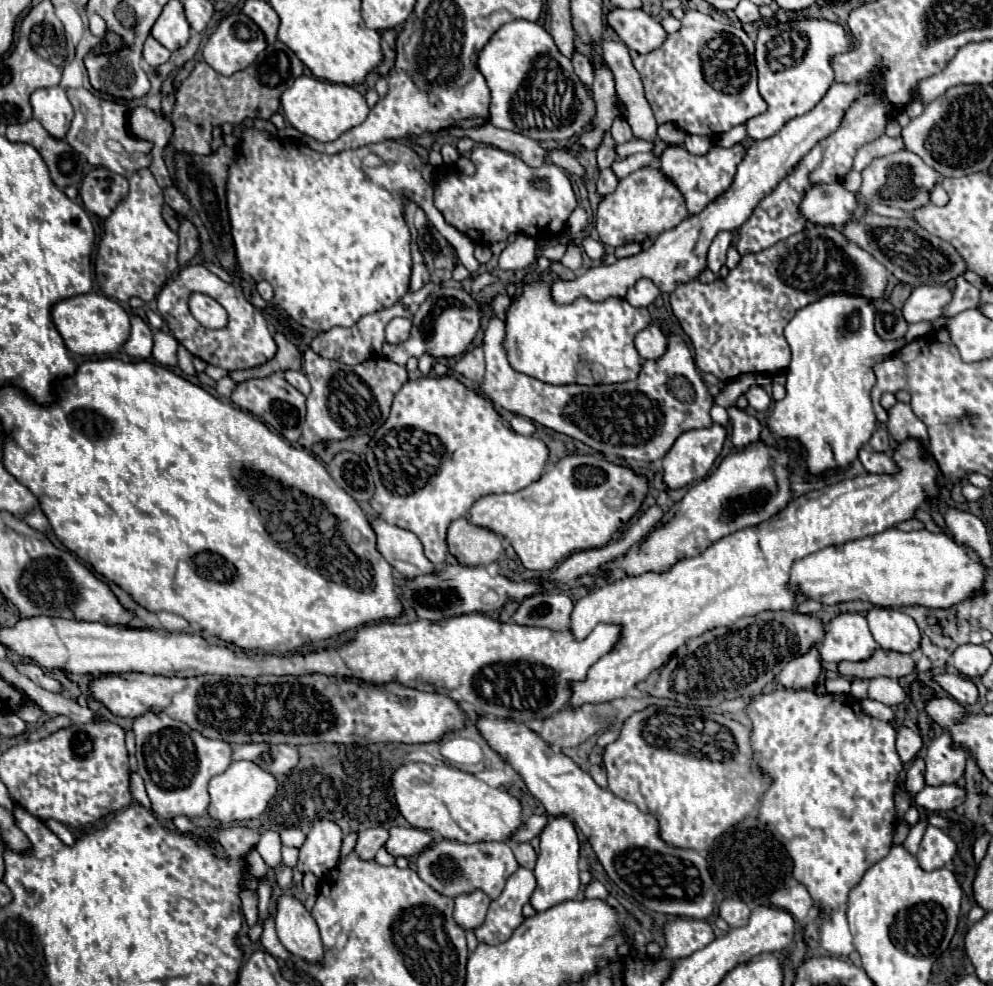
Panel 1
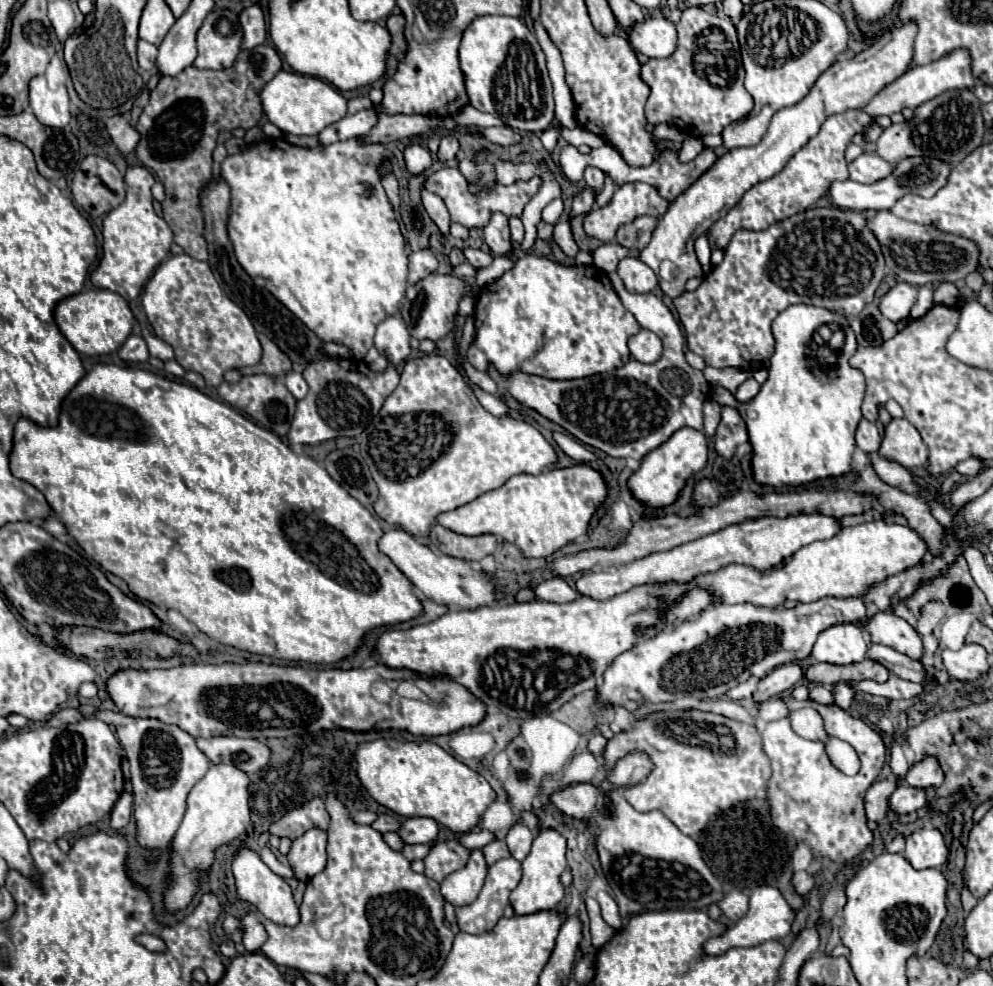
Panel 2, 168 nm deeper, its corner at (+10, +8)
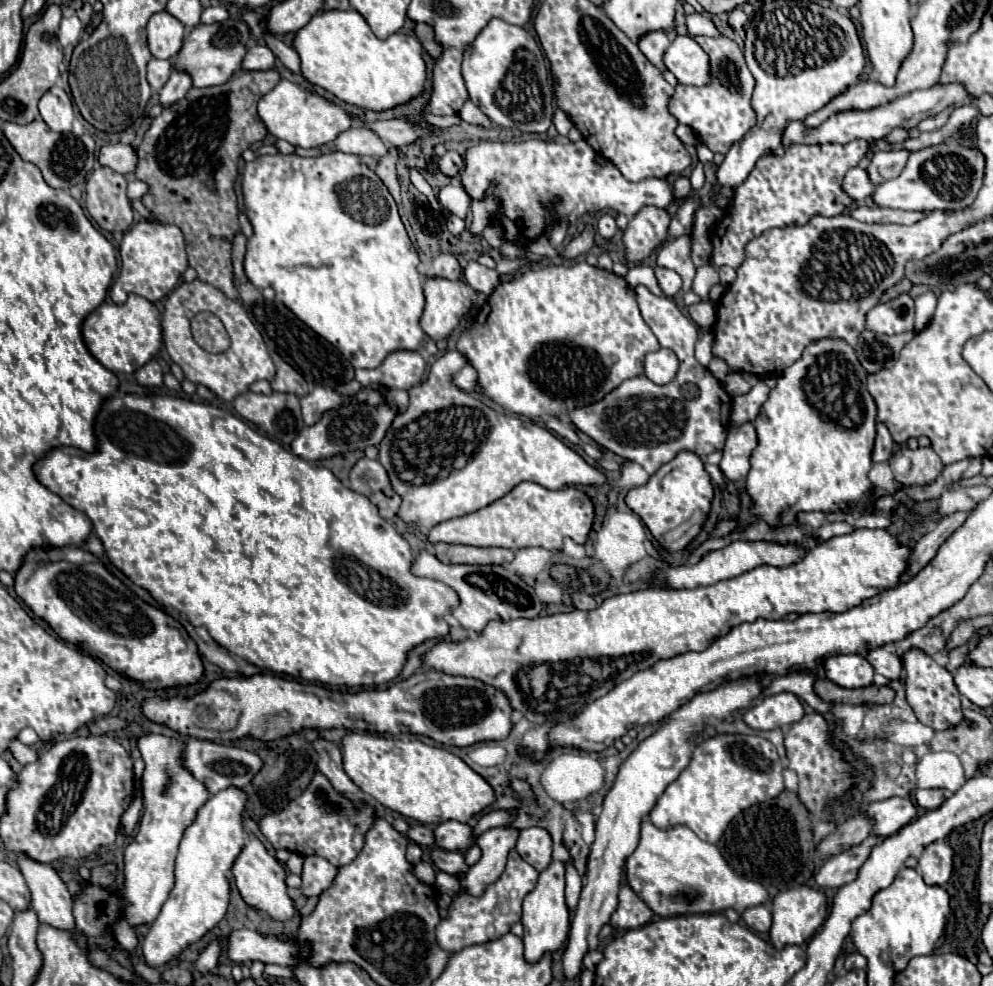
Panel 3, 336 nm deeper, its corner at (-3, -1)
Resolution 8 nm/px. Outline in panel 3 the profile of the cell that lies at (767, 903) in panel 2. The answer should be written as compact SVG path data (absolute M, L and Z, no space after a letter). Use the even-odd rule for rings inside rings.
M802 885L796 889L788 889L774 897L772 901L772 929L770 929L770 941L774 947L784 947L784 945L802 945L808 941L814 931L824 923L828 915L828 903L826 903L826 893L818 887Z

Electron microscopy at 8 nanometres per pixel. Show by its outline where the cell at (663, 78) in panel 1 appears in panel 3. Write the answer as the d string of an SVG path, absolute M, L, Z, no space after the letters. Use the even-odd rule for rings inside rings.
M696 37L696 43L704 47L704 51L710 55L712 65L712 83L706 87L690 87L690 85L678 85L676 93L670 101L670 113L678 119L678 123L684 123L694 129L698 139L712 151L712 153L728 153L732 143L740 141L744 133L754 127L756 113L750 105L752 89L754 89L754 77L746 67L742 49L728 37L712 39L712 37Z

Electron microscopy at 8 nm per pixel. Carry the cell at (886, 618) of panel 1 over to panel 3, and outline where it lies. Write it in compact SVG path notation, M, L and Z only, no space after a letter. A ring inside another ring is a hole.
M912 649L904 655L904 671L906 671L906 701L914 709L920 723L932 727L934 731L944 731L950 727L956 727L962 721L962 707L960 707L960 695L954 687L952 675L940 667L934 659L930 659L926 653Z

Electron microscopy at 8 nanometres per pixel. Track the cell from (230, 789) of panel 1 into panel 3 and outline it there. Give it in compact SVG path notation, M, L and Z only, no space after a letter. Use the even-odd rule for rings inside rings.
M230 787L220 791L200 807L198 819L188 827L176 859L176 885L142 941L142 957L148 967L162 969L180 959L192 943L200 941L224 917L230 891L226 875L246 843L242 829L244 803L246 795L240 789Z

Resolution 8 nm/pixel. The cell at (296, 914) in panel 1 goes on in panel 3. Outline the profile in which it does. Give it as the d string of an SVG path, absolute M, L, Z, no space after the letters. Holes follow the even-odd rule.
M252 833L248 835L248 843L240 851L240 855L236 857L230 871L234 875L234 883L236 883L238 891L242 893L242 897L248 905L252 905L260 911L266 911L276 921L286 921L294 915L294 903L288 895L286 883L284 883L286 871L272 855L268 855L266 847L262 845L262 841L256 835L252 835Z

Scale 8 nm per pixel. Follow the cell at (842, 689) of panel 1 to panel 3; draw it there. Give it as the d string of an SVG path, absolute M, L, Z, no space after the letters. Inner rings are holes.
M834 655L826 659L826 677L844 689L872 685L874 669L862 655Z

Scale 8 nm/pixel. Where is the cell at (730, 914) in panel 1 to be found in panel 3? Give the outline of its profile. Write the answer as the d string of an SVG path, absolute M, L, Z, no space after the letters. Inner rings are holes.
M758 905L752 909L746 909L742 913L742 919L746 921L746 925L756 931L756 933L768 933L772 927L772 913L768 911L768 907Z

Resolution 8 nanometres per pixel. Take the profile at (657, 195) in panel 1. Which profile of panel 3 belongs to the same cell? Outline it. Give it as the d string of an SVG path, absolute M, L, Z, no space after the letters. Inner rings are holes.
M644 207L622 233L626 261L640 265L650 257L668 235L670 215L658 207Z

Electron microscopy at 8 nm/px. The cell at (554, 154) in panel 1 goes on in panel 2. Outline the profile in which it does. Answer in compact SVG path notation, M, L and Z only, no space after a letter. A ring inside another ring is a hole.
M473 126L473 130L481 130L481 134L485 134L487 140L501 144L501 146L515 146L515 144L521 144L521 140L523 140L523 136L519 132L513 132L511 128L479 128L479 126Z

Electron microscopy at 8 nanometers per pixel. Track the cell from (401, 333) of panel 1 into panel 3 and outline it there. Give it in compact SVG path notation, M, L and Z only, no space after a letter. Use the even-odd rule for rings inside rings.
M394 351L376 369L356 369L360 385L380 383L386 389L404 389L418 385L424 377L426 363L418 351Z

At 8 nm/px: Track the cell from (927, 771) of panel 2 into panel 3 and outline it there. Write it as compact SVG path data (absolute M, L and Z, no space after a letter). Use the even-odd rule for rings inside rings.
M916 789L916 805L922 809L938 809L950 795L946 789Z

